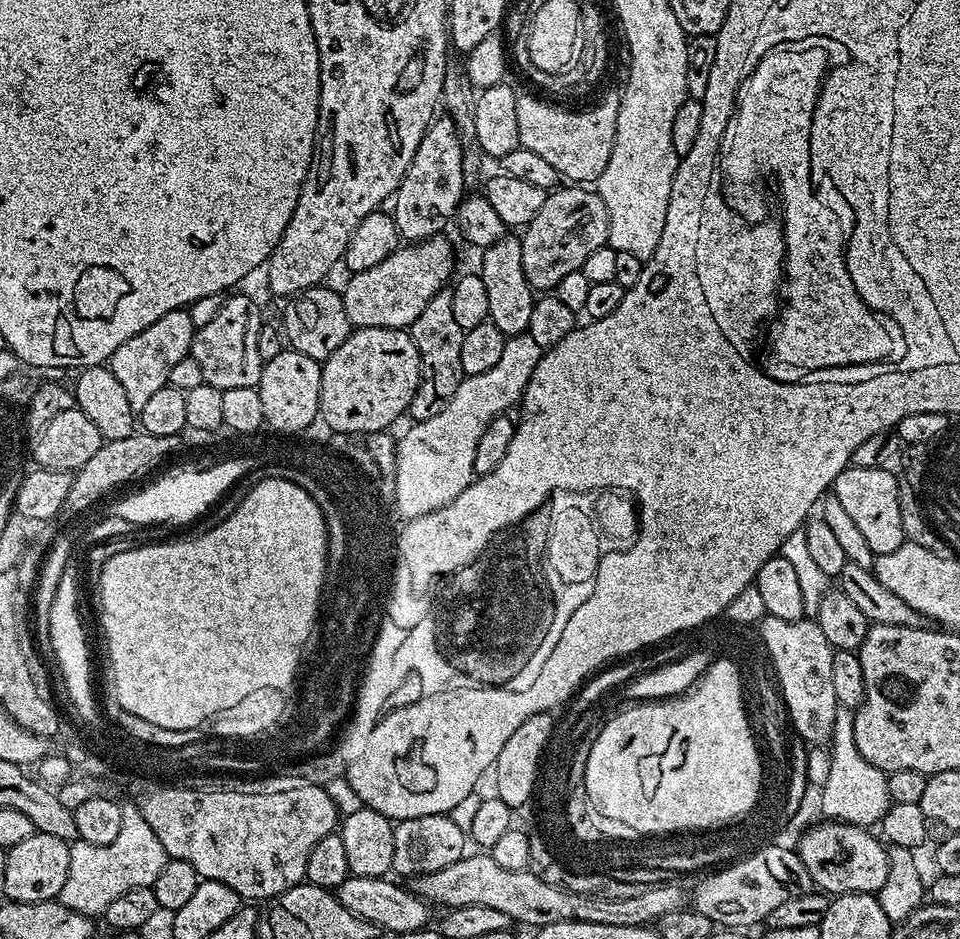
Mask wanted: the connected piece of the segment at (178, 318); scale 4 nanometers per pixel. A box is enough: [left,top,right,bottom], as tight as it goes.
[110,311,196,410]

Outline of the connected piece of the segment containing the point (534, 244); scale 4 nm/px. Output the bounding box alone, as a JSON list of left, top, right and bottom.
[522,186,608,293]

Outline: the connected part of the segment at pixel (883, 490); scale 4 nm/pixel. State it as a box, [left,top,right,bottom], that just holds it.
[831,466,906,557]

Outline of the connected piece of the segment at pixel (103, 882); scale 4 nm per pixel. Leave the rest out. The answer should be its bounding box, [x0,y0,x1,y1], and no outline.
[58,810,166,918]

